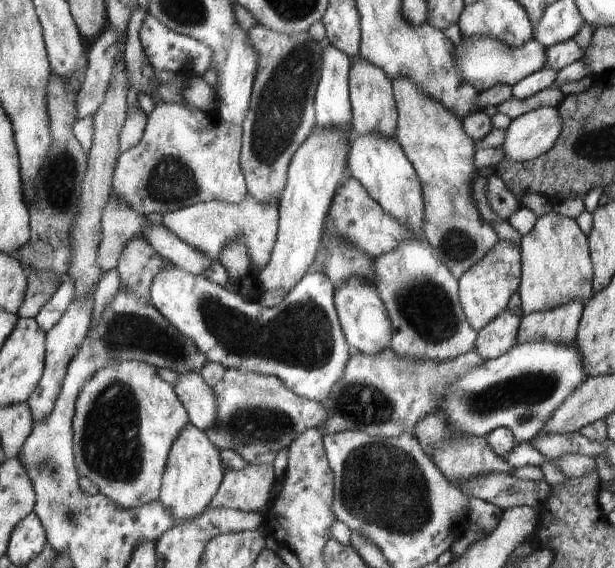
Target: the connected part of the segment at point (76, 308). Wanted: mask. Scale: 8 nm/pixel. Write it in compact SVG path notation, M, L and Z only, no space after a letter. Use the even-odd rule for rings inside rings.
M91 290L85 298L75 298L71 300L67 312L61 316L59 322L53 326L46 334L44 369L39 381L39 384L33 390L33 394L29 396L27 406L31 410L31 418L33 418L33 425L39 420L43 420L45 416L51 414L51 410L55 408L55 400L61 392L61 384L65 380L65 372L69 362L73 360L73 356L79 352L89 324L91 324L91 314L93 314L93 306L95 306L95 290Z

